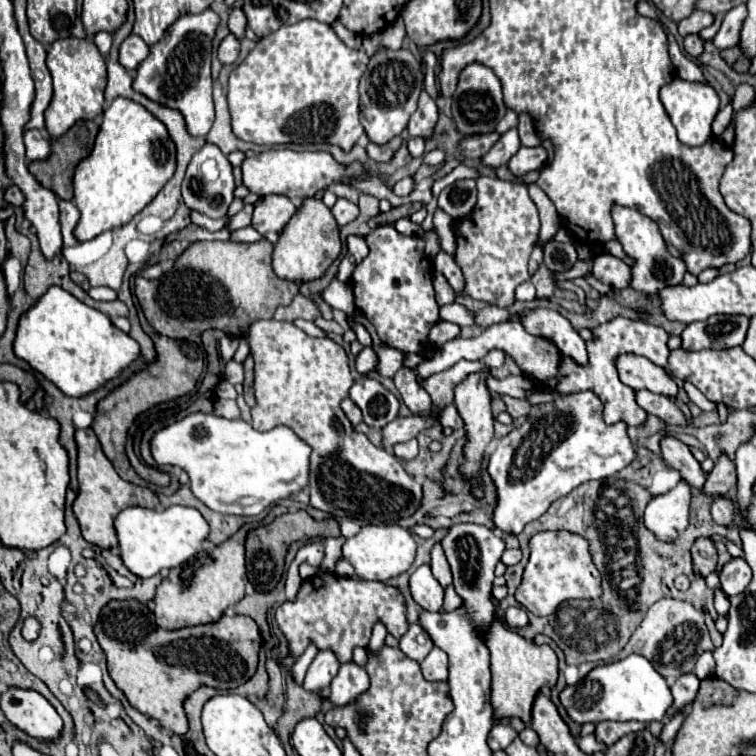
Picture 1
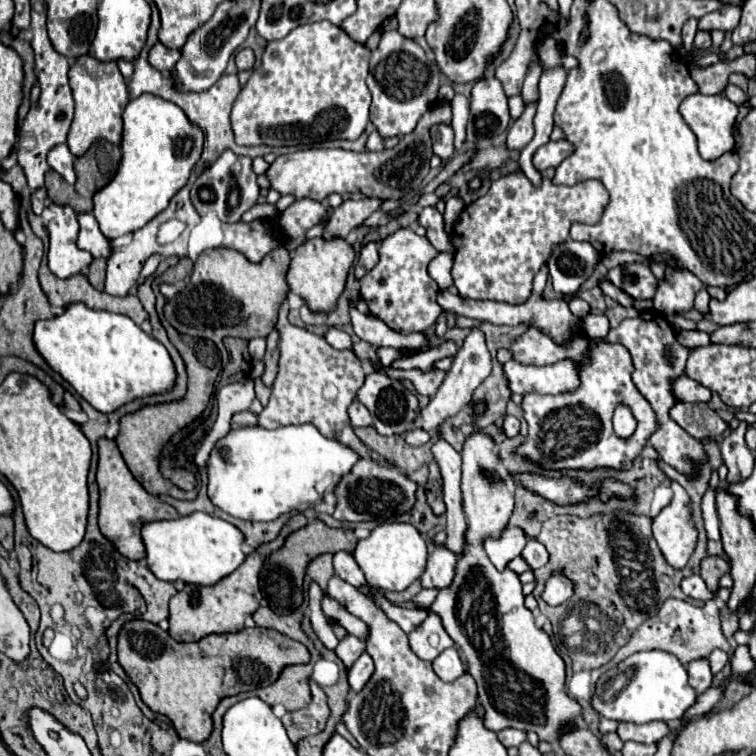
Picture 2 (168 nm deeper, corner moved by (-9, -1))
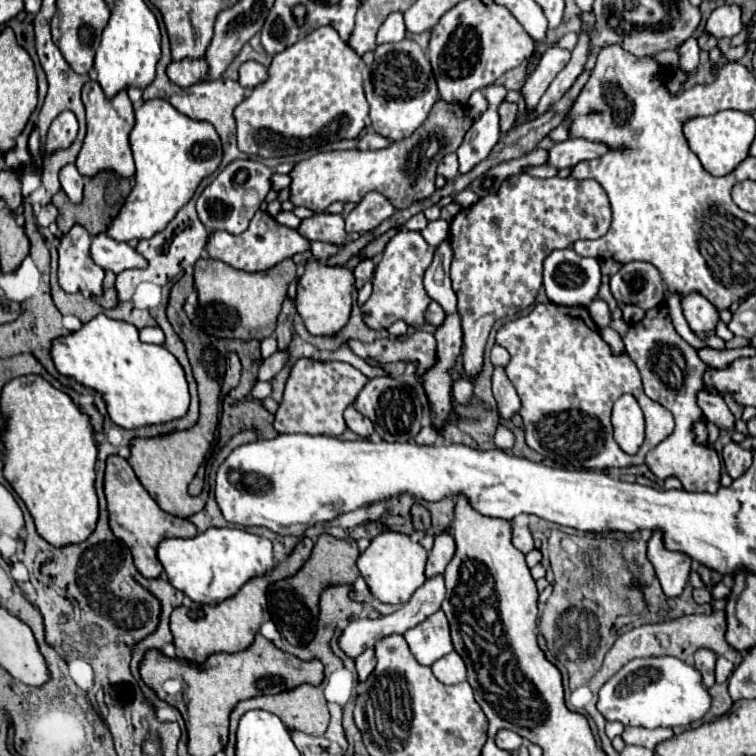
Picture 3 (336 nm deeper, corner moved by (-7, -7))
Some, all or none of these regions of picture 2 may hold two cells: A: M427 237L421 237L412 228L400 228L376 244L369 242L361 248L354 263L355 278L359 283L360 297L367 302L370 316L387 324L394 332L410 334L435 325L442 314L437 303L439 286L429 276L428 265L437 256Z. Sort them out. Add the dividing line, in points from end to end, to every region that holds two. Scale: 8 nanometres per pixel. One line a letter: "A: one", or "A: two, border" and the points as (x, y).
A: two, border (378, 244), (378, 259), (376, 263), (358, 281)

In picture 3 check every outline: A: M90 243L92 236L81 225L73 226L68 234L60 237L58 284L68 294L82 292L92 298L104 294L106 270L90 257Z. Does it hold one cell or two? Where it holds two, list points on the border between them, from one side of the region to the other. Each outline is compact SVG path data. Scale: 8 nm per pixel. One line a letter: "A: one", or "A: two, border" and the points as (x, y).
A: one

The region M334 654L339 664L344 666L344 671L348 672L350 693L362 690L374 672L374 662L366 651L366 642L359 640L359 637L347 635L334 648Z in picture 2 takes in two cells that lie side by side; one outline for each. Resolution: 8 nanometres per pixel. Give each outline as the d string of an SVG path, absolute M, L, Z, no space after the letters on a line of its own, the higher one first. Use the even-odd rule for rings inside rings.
M347 635L339 641L338 646L334 648L334 654L337 655L339 664L344 666L344 671L351 670L352 664L358 660L359 656L366 651L366 642L359 640L359 637Z
M367 651L359 656L358 660L352 664L351 670L348 670L347 680L350 693L356 693L362 690L371 679L374 672L374 662Z

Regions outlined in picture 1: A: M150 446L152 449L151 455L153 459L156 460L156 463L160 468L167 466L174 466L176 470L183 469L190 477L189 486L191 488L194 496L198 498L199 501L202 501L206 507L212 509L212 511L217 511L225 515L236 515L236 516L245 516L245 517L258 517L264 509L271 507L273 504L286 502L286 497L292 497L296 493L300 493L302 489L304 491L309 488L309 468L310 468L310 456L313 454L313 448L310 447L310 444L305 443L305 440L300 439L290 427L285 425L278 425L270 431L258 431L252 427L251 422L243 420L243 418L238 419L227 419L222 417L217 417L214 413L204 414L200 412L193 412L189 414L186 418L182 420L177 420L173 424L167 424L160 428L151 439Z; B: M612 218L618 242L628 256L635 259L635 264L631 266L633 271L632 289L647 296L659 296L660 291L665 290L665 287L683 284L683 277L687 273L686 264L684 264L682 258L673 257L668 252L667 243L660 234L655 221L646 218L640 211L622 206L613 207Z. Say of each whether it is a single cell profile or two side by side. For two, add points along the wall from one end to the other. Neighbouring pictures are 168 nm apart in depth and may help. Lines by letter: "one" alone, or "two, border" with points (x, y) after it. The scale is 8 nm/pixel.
A: one
B: one

